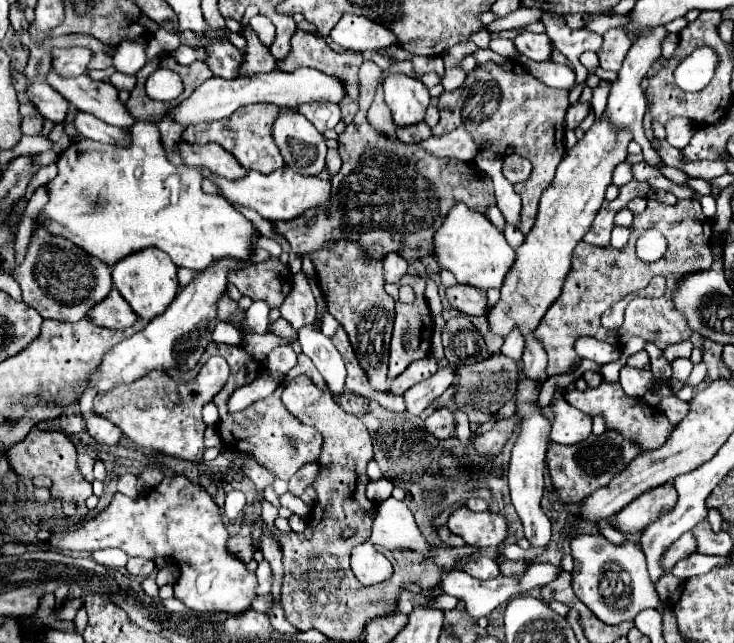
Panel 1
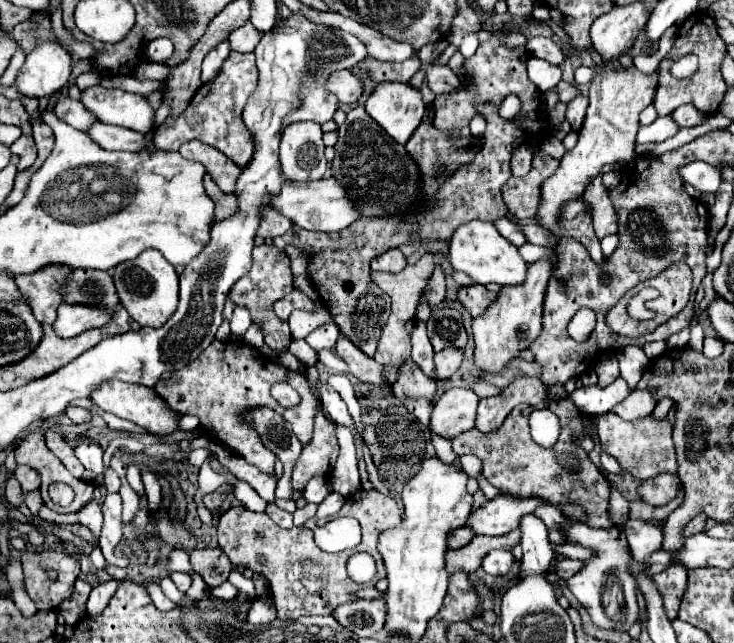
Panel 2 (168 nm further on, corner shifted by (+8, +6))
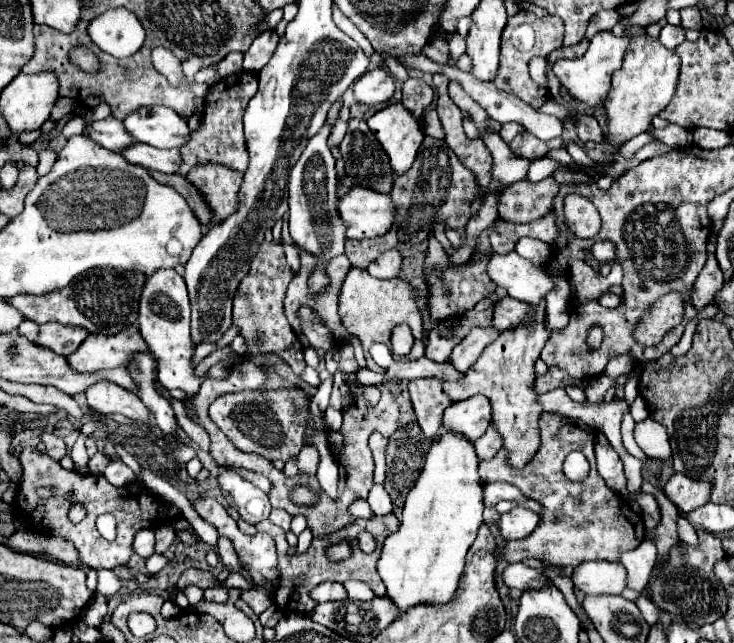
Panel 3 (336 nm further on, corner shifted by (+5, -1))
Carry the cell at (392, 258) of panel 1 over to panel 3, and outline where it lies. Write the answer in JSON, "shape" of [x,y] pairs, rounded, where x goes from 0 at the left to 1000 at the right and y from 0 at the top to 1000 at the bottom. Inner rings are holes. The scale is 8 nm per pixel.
{"shape":[[[527,389],[522,398],[508,404],[500,420],[505,429],[519,432],[519,435],[541,432],[546,423],[546,395],[541,389]]]}

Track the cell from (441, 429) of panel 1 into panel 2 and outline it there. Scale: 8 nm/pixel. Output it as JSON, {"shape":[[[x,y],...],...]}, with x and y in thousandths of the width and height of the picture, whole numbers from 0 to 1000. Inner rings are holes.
{"shape":[[[632,602],[610,605],[591,627],[586,667],[608,683],[616,683],[646,664],[651,614]]]}

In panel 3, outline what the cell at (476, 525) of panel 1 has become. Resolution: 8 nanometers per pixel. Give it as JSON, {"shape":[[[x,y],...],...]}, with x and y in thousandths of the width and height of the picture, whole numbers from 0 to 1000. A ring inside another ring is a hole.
{"shape":[[[699,790],[696,796],[683,799],[680,806],[680,830],[688,840],[707,840],[721,834],[734,812],[734,802],[718,790]]]}

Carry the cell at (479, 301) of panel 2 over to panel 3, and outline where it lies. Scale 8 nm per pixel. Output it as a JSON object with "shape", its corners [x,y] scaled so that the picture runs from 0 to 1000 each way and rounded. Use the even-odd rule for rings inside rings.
{"shape":[[[683,463],[672,473],[672,507],[680,513],[691,513],[699,510],[702,504],[710,504],[721,495],[723,476],[715,470],[707,470],[702,463]]]}

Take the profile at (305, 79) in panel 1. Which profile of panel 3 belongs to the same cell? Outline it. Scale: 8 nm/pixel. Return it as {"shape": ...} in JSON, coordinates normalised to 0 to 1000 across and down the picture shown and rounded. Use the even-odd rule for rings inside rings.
{"shape":[[[522,106],[503,109],[497,118],[492,118],[481,131],[484,156],[497,165],[511,165],[511,162],[530,156],[535,149],[535,143],[538,143],[538,124]]]}

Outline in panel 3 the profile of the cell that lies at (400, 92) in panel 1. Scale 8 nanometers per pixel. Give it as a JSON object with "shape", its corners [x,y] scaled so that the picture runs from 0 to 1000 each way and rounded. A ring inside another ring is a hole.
{"shape":[[[535,159],[527,168],[511,174],[500,193],[530,240],[538,271],[549,271],[554,261],[560,261],[576,221],[571,187],[565,187],[546,159]]]}

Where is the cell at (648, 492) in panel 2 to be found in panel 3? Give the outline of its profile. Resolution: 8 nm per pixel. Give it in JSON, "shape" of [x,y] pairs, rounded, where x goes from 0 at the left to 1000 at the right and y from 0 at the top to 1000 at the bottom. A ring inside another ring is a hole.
{"shape":[[[922,734],[903,756],[903,768],[922,787],[925,796],[941,796],[941,793],[963,784],[966,762],[969,762],[966,753],[941,747]]]}

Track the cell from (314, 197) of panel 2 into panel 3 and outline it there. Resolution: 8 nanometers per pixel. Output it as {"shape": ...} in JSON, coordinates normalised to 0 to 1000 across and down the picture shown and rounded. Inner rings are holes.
{"shape":[[[478,292],[459,308],[459,327],[470,348],[473,370],[511,370],[527,361],[538,320],[533,308],[500,292]]]}

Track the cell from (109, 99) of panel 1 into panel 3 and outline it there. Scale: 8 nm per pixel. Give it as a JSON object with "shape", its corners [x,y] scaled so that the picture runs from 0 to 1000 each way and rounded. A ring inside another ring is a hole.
{"shape":[[[192,165],[168,184],[170,202],[211,230],[247,230],[260,208],[255,190],[228,165]]]}

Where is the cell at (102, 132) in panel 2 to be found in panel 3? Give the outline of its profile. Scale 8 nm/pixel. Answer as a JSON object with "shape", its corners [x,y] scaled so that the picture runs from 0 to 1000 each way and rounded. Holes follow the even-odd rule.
{"shape":[[[181,221],[173,230],[168,230],[162,240],[170,249],[189,255],[200,264],[233,271],[233,267],[241,267],[241,261],[244,261],[244,236],[241,233],[217,233],[217,230],[192,224],[192,221]]]}

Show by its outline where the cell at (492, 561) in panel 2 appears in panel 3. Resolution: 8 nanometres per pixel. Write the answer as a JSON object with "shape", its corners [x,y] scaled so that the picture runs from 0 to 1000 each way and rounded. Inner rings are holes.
{"shape":[[[704,874],[704,877],[693,877],[685,893],[683,893],[685,905],[693,911],[693,914],[704,914],[704,918],[713,918],[713,914],[732,914],[734,911],[734,893],[715,880],[713,874]]]}

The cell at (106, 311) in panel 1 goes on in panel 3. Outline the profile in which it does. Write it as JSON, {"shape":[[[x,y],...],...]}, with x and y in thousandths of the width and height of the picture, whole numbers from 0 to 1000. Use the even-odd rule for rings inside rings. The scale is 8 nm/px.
{"shape":[[[67,501],[53,510],[50,535],[69,541],[72,547],[91,554],[108,541],[108,535],[121,523],[121,516],[110,507],[89,507],[80,501]]]}

